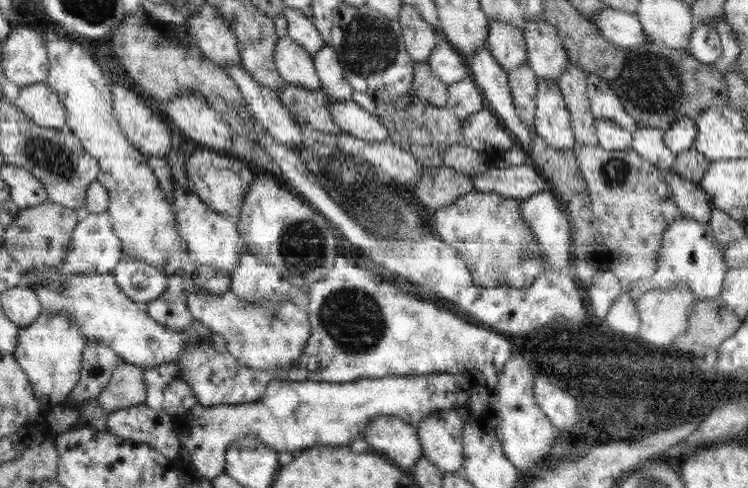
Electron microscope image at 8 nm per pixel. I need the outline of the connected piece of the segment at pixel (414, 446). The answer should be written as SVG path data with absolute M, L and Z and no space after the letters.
M379 416L369 422L365 430L364 440L369 446L377 450L381 456L388 456L397 467L409 472L423 456L423 450L417 435L416 426L408 424L396 416Z

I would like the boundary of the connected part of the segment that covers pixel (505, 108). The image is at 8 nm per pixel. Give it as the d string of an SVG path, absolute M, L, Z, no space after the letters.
M485 42L472 57L470 72L474 82L482 91L486 108L489 108L501 120L501 124L520 144L529 156L532 135L531 130L520 120L511 95L507 72L498 64Z

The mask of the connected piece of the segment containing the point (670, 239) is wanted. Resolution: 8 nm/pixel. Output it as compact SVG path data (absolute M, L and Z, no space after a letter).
M683 216L674 220L670 228L662 234L660 250L657 250L658 268L654 276L637 280L630 286L624 286L624 291L634 300L643 296L649 290L666 290L673 282L685 282L700 301L719 297L723 280L727 274L723 252L713 238L709 224L686 219Z

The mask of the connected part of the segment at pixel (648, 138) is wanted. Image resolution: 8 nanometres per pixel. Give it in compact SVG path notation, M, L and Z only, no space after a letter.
M650 124L638 126L633 132L633 149L657 168L671 168L675 164L673 153L663 141L663 129Z

